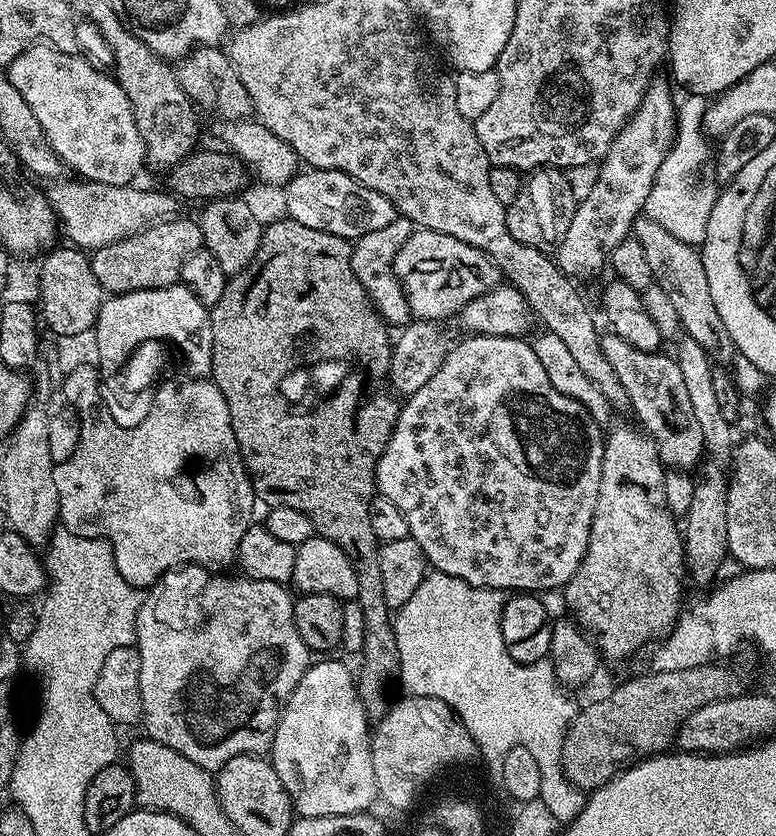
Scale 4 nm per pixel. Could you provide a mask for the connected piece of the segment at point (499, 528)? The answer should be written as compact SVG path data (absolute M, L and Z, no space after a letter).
M475 334L464 339L468 340L462 341L457 348L456 345L449 347L447 354L444 355L442 366L438 366L438 370L434 370L434 376L430 378L430 382L426 382L426 386L422 386L422 390L418 390L400 404L400 413L396 415L396 425L390 434L390 440L386 442L386 450L382 450L382 454L376 460L376 487L379 495L390 498L390 502L394 502L394 506L398 506L398 510L402 510L402 518L406 518L409 537L418 542L425 560L435 571L445 572L454 578L462 578L462 582L466 582L471 588L499 588L515 590L520 594L545 594L544 592L550 591L551 588L563 589L564 585L570 582L570 578L574 578L574 574L586 554L586 546L590 542L590 526L594 518L594 506L598 506L598 486L602 478L605 433L602 431L601 425L581 404L574 402L574 398L566 398L566 394L559 392L550 382L550 378L546 378L546 370L542 370L542 362L538 362L538 354L534 354L532 345L527 339L519 336L477 336Z

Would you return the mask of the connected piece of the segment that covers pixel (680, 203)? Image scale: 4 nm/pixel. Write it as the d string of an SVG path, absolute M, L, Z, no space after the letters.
M691 94L683 98L685 100L679 101L676 114L676 139L672 141L672 148L666 154L654 178L654 186L644 202L642 212L675 238L681 239L684 243L700 246L706 238L706 226L710 222L710 214L716 201L716 196L712 194L708 196L706 189L692 188L692 179L704 164L705 137L702 135L702 125L706 100L705 97Z

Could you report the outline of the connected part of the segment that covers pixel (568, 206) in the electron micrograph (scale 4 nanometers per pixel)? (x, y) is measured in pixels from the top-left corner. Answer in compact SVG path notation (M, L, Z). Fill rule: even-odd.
M545 166L533 171L521 186L518 198L506 205L506 226L510 226L510 234L514 234L518 242L526 242L526 246L552 250L566 234L566 226L570 226L570 218L577 203L574 190L570 190L567 175L555 166Z

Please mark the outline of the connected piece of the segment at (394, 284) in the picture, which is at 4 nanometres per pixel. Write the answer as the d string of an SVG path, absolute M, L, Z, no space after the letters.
M397 215L395 220L382 226L382 230L373 230L371 234L366 234L362 239L352 244L354 278L362 284L362 290L366 290L366 294L371 298L380 317L389 326L395 326L395 324L404 326L413 319L410 302L406 302L406 294L392 269L392 263L402 242L406 242L406 238L410 238L412 231L414 231L412 221L402 215Z

